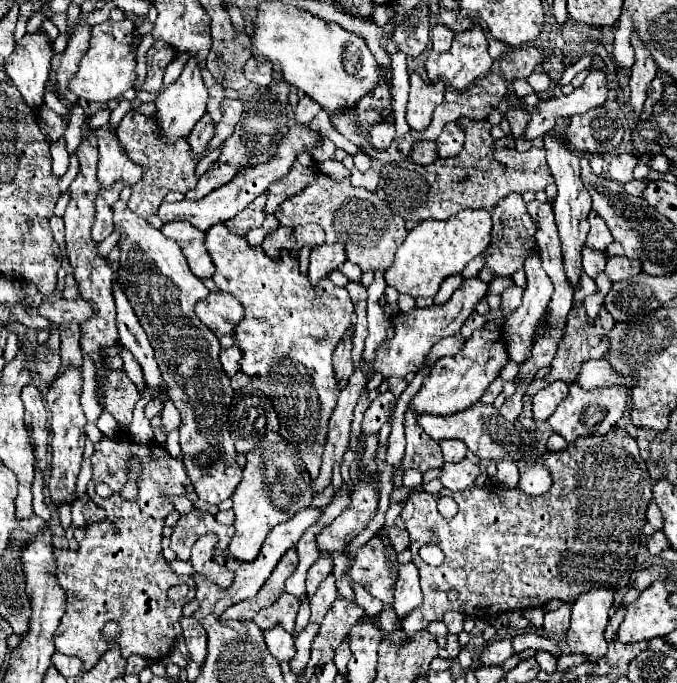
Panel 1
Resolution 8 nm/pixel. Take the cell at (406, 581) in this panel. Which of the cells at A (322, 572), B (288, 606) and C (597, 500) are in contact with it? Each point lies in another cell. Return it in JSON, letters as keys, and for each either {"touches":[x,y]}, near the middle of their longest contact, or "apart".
{"A":"apart","B":"apart","C":{"touches":[420,589]}}

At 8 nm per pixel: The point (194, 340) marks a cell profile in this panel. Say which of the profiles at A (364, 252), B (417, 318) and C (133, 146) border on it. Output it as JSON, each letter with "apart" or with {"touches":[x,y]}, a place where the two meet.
{"A":"apart","B":"apart","C":{"touches":[134,212]}}

